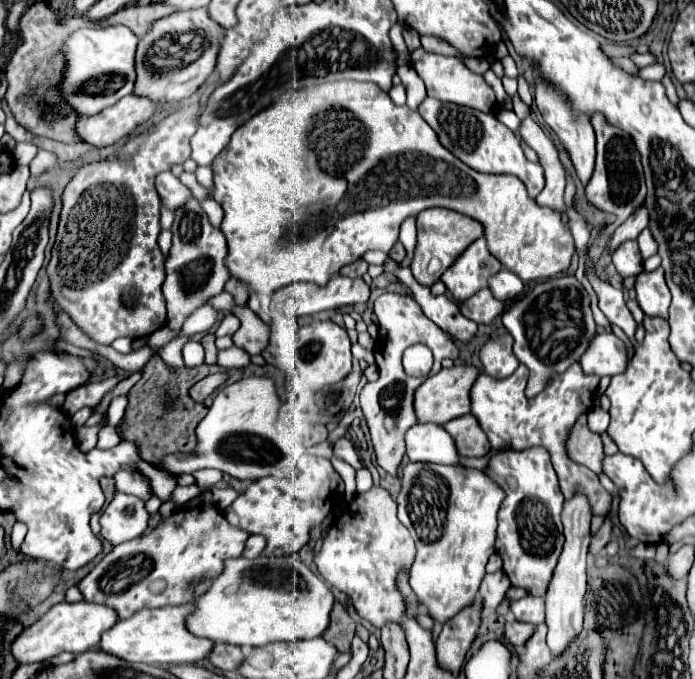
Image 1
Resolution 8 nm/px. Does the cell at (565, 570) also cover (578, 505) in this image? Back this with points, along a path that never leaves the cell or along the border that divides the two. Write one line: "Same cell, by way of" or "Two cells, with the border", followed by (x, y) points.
Same cell, by way of (566, 569)

